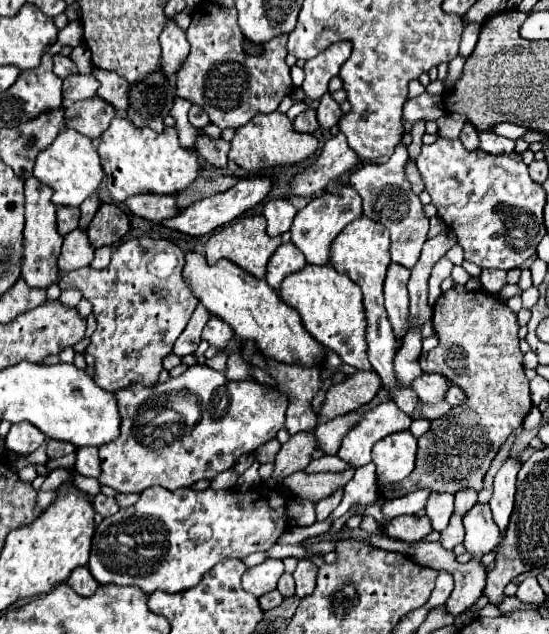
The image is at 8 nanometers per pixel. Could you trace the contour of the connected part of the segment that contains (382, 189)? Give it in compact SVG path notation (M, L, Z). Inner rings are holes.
M403 142L395 148L387 164L363 164L351 174L351 186L363 198L363 216L381 222L391 232L391 260L405 268L413 268L419 260L423 242L427 240L429 218L423 212L423 204L417 194L411 192L411 184L405 178L407 148Z

